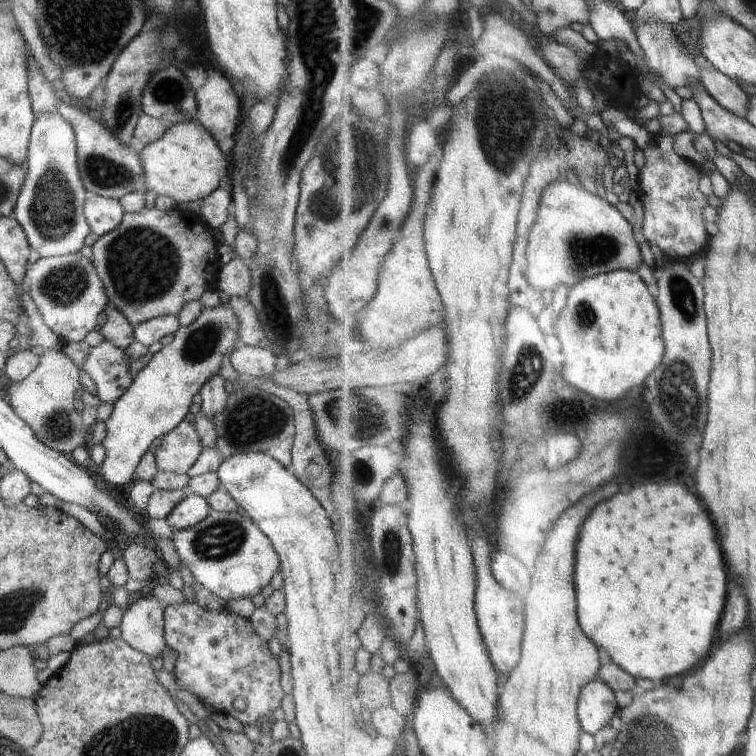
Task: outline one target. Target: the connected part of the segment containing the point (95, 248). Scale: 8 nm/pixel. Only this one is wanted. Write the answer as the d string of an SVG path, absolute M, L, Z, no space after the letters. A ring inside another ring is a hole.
M143 207L139 212L125 213L120 225L97 237L91 246L93 255L90 260L104 283L110 305L118 309L132 326L136 326L164 315L178 317L189 300L200 299L206 290L216 291L219 288L217 274L222 265L217 247L214 230L202 221L200 215L178 207L171 210Z

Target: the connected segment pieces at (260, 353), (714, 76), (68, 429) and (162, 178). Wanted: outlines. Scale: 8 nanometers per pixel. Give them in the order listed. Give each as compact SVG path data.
M236 344L229 354L236 372L240 375L246 374L250 378L269 377L279 367L278 358L271 348Z
M703 68L703 84L708 92L728 110L738 116L747 118L751 109L751 95L742 88L742 85L730 75L721 70Z
M45 350L43 356L39 359L40 362L36 370L33 370L24 380L18 381L16 384L10 380L5 381L4 389L7 390L8 404L30 426L40 442L56 452L73 452L76 456L81 457L90 446L91 428L84 425L82 415L76 408L76 399L82 389L82 385L78 381L80 376L80 369L76 366L78 362L75 361L72 353L65 350Z
M191 121L168 126L165 135L140 154L146 187L157 195L170 196L178 204L205 199L228 174L228 159L217 140L201 124Z

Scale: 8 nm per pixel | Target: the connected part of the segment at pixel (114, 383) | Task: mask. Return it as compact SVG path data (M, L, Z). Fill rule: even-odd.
M106 339L90 348L83 369L94 380L101 402L114 404L131 385L133 378L128 374L129 364L125 350L121 351Z

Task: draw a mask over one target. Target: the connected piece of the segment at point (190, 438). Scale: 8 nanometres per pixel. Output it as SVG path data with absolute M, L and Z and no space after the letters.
M182 421L164 438L154 452L158 471L187 474L203 451L200 437L192 424Z

